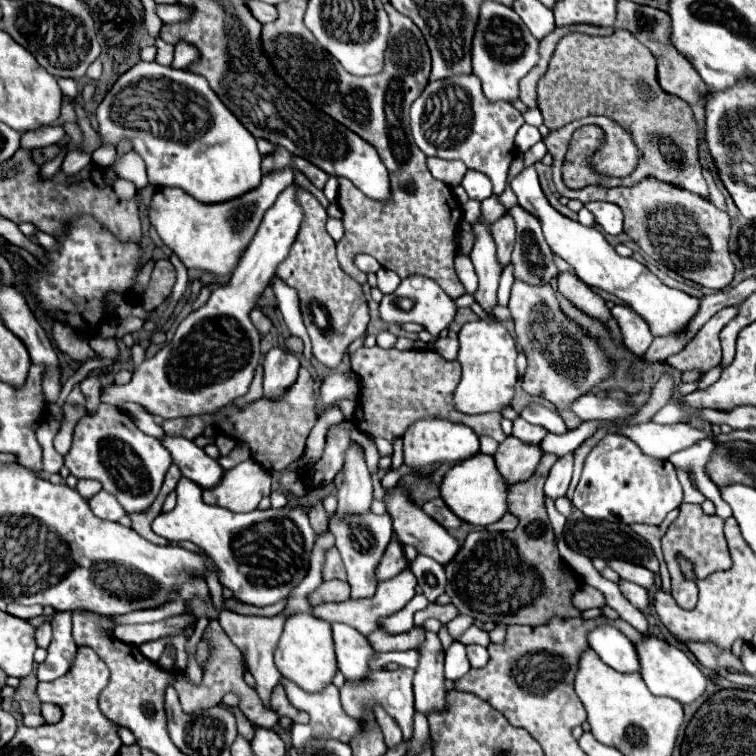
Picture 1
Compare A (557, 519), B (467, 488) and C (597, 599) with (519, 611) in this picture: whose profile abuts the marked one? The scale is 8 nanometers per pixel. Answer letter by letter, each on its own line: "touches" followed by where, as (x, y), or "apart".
A: touches (548, 518)
B: touches (505, 499)
C: touches (574, 596)

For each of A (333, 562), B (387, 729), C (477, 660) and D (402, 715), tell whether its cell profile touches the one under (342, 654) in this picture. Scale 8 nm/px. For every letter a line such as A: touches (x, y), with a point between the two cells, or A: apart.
A: apart
B: apart
C: apart
D: touches (357, 679)

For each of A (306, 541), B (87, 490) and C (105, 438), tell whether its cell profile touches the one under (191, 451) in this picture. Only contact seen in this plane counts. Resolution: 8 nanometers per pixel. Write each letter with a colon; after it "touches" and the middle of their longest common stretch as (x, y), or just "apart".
A: touches (193, 482)
B: apart
C: touches (167, 451)

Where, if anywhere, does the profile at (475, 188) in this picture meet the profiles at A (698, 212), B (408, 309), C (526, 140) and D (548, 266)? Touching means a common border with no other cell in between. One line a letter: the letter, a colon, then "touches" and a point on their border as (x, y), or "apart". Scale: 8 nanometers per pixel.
A: apart
B: apart
C: apart
D: apart

